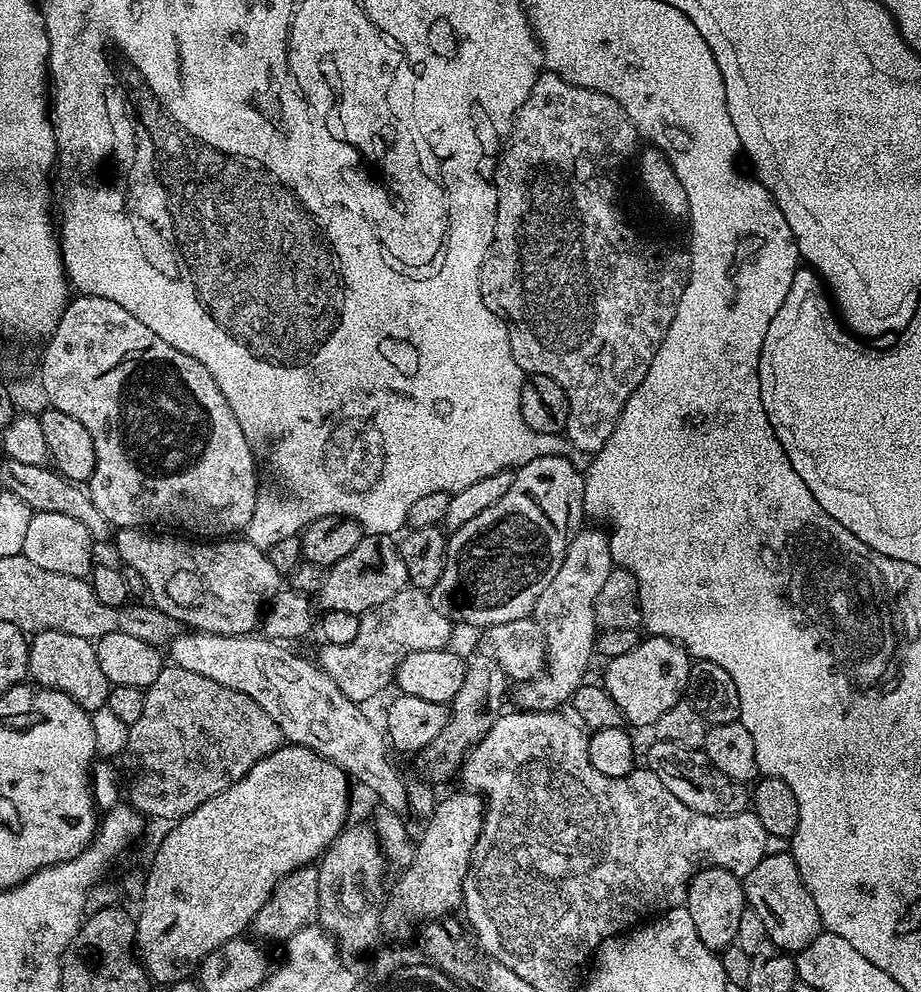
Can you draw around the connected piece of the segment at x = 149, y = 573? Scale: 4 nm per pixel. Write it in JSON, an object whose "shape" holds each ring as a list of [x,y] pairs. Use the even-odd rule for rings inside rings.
{"shape":[[[145,527],[121,528],[115,531],[114,540],[116,536],[116,548],[121,561],[133,566],[134,570],[142,575],[147,584],[147,593],[155,607],[195,631],[239,636],[249,635],[257,629],[265,602],[272,599],[282,588],[282,574],[269,561],[263,549],[254,546],[246,538],[197,540],[170,532],[154,532],[157,531]]]}

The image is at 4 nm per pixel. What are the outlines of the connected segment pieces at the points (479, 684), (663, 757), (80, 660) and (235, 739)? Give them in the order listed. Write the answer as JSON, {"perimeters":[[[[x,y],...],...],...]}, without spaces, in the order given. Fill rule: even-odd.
{"perimeters":[[[[487,651],[484,652],[467,653],[462,690],[458,690],[458,694],[452,699],[446,726],[442,726],[442,731],[439,732],[438,738],[434,738],[434,742],[430,742],[418,753],[420,768],[424,771],[423,779],[433,785],[439,786],[443,780],[459,773],[472,747],[488,733],[490,726],[494,726],[496,719],[502,715],[502,709],[505,707],[504,695],[507,692],[509,695],[510,681],[499,660]]],[[[653,739],[648,748],[648,771],[658,774],[662,778],[662,786],[678,798],[678,802],[686,802],[690,810],[698,810],[698,814],[711,816],[733,816],[739,812],[747,812],[750,808],[750,792],[745,785],[734,778],[726,778],[714,762],[699,748],[678,746],[674,742]]],[[[62,630],[37,632],[28,642],[28,676],[31,683],[50,690],[58,690],[88,713],[97,712],[108,703],[109,683],[102,666],[98,666],[95,643],[75,634],[62,634]]],[[[173,664],[165,665],[151,683],[148,689],[145,689],[141,717],[136,722],[129,725],[127,734],[127,746],[122,753],[122,760],[125,760],[124,765],[124,778],[126,781],[126,796],[132,808],[138,809],[146,818],[158,818],[160,820],[168,820],[167,822],[175,822],[184,817],[188,813],[192,813],[194,809],[202,805],[204,802],[209,801],[210,798],[216,797],[222,790],[228,789],[234,781],[240,780],[249,772],[250,766],[257,763],[262,758],[269,756],[274,750],[283,745],[284,739],[282,732],[278,728],[276,722],[262,710],[257,702],[254,702],[250,696],[230,689],[224,685],[220,685],[206,676],[200,676],[196,672],[190,672],[180,666]]]]}

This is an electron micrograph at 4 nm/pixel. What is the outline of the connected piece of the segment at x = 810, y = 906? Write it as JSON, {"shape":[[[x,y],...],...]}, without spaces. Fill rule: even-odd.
{"shape":[[[788,852],[766,855],[748,876],[743,877],[744,899],[747,907],[753,908],[766,925],[769,941],[789,954],[801,952],[822,931],[818,906],[810,898],[810,890],[802,882],[802,874]]]}

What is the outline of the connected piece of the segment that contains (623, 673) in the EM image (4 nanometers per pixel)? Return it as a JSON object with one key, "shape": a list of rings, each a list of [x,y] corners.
{"shape":[[[645,635],[637,646],[626,654],[609,659],[604,665],[602,686],[618,702],[625,721],[633,729],[651,729],[670,710],[681,703],[688,691],[688,679],[694,660],[676,640],[666,636]]]}

